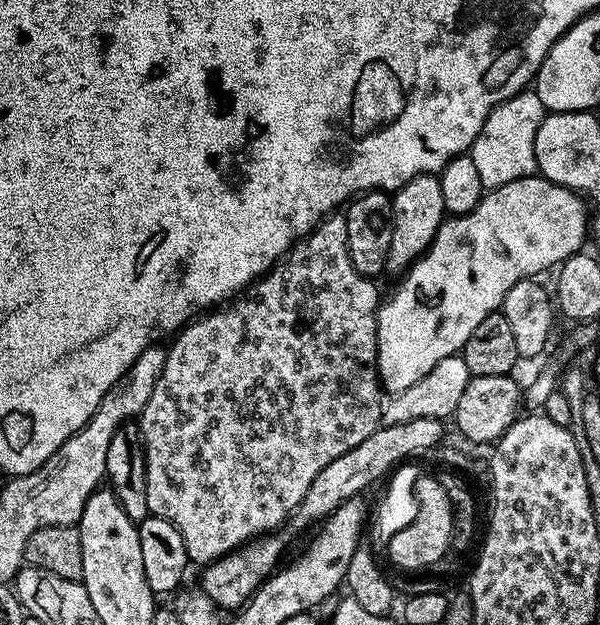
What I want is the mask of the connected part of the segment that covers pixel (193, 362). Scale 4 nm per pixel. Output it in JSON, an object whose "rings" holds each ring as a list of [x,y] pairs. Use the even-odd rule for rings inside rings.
{"rings":[[[333,212],[319,222],[305,238],[299,238],[291,250],[268,273],[260,275],[243,293],[233,297],[227,304],[221,305],[211,312],[204,312],[193,317],[171,339],[171,342],[173,342],[172,346],[167,347],[166,364],[154,384],[154,390],[150,392],[150,400],[146,400],[146,408],[140,413],[138,425],[140,435],[144,437],[144,467],[146,468],[146,484],[148,485],[146,488],[146,504],[148,505],[149,515],[153,518],[166,520],[170,524],[174,524],[174,528],[178,528],[178,536],[182,536],[182,544],[186,544],[189,563],[196,564],[196,562],[200,562],[199,564],[207,564],[217,562],[219,558],[232,553],[233,550],[241,549],[245,544],[261,536],[267,536],[279,531],[281,529],[280,525],[283,522],[285,525],[295,514],[296,509],[304,503],[304,497],[310,492],[310,484],[314,484],[314,478],[318,476],[318,472],[322,472],[322,468],[326,468],[326,464],[338,460],[338,456],[346,456],[346,452],[350,452],[352,448],[358,448],[358,444],[362,444],[362,440],[366,440],[366,436],[370,436],[382,424],[382,397],[380,398],[382,387],[380,385],[380,375],[376,372],[376,313],[380,310],[382,293],[380,294],[380,290],[376,285],[377,283],[373,279],[362,276],[358,272],[358,268],[354,268],[354,264],[350,264],[350,252],[346,248],[346,220],[343,213]]]}

